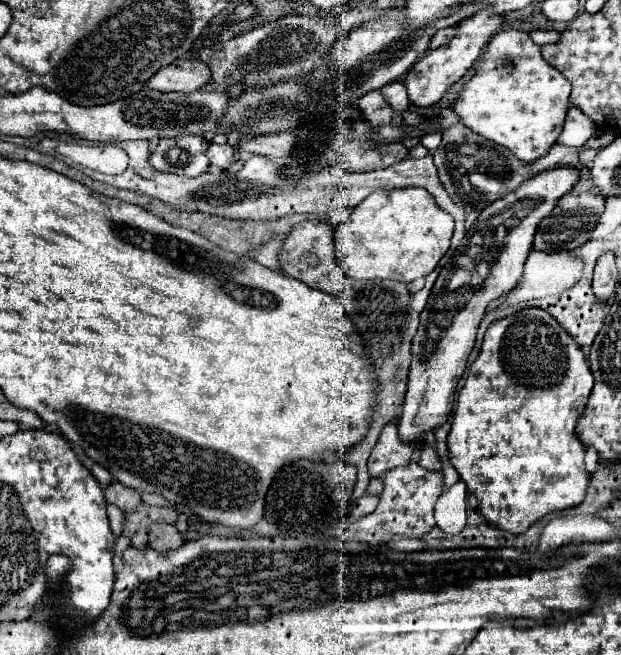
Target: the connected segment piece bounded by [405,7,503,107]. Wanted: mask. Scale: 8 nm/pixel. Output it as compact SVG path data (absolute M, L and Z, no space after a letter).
M493 7L485 9L485 11L479 11L477 15L471 15L465 21L461 21L455 27L457 35L447 45L443 45L443 47L439 47L435 51L429 51L409 71L409 75L405 79L409 101L415 103L415 105L419 105L419 107L429 107L429 105L437 103L443 97L443 93L449 89L449 85L453 85L455 81L459 81L477 63L477 59L481 55L481 49L487 45L487 41L491 39L491 35L501 25L503 25L503 15L497 15L493 11Z

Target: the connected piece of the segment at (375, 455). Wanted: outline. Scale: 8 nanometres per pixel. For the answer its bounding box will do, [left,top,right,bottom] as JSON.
[369,421,413,477]

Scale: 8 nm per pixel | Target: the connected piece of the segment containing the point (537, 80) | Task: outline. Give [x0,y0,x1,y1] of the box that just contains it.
[451,27,569,163]

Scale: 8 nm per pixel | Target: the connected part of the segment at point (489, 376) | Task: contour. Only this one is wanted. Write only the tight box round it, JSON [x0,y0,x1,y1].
[447,307,593,533]

